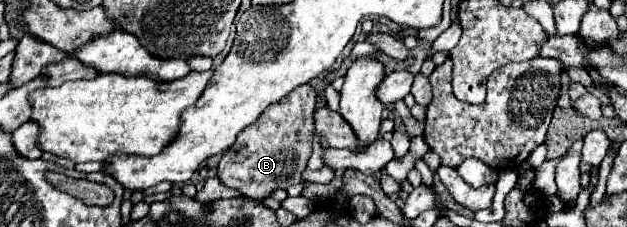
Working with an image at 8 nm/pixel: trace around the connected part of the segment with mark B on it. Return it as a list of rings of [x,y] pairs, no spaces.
[[[309,84],[295,88],[285,100],[265,110],[257,124],[251,124],[237,136],[235,144],[221,156],[217,166],[217,178],[223,186],[241,192],[241,196],[263,202],[275,190],[287,190],[293,184],[303,182],[301,174],[309,160],[309,136],[313,134],[313,110],[315,92]]]

